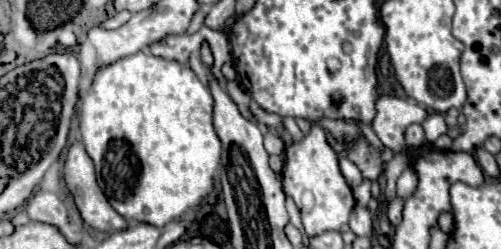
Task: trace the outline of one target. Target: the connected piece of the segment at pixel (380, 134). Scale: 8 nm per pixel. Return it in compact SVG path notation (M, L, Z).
M383 94L375 100L375 118L373 118L373 132L377 134L377 138L395 152L395 158L391 162L387 162L385 166L385 180L387 185L384 187L388 196L385 199L391 202L396 197L395 180L399 178L399 174L407 168L407 144L403 140L403 132L409 124L421 124L429 112L419 106L413 100L405 100L405 98L397 98L397 96L389 96Z

